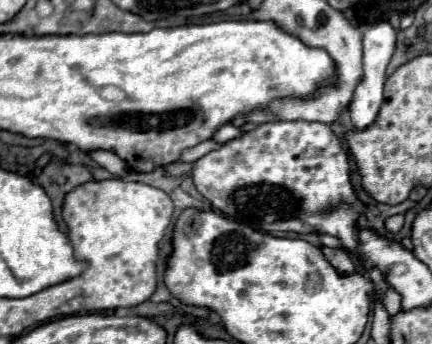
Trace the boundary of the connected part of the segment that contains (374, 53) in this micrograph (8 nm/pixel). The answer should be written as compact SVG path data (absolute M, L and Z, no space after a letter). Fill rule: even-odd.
M373 21L365 25L363 29L363 79L359 81L359 87L355 87L353 101L349 107L351 121L357 129L371 125L379 113L379 107L383 103L383 83L387 77L385 71L395 53L395 47L397 47L397 31L391 27L389 21Z

